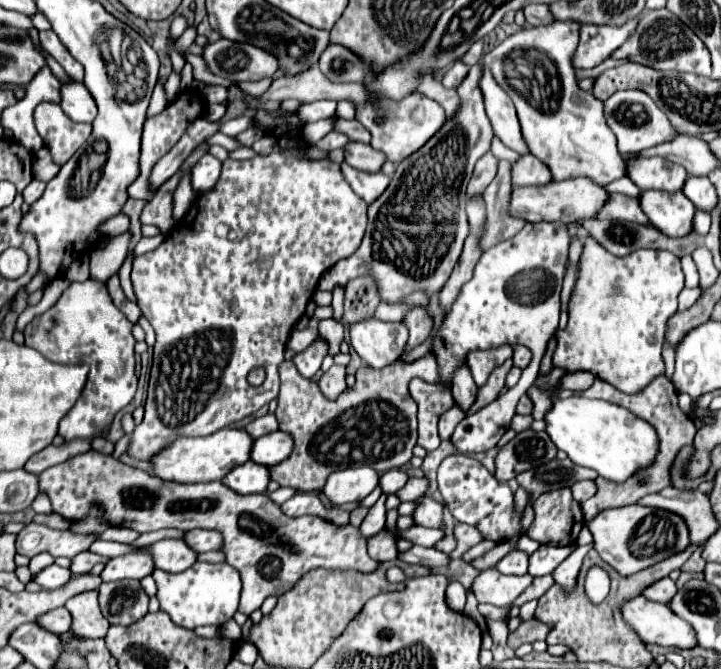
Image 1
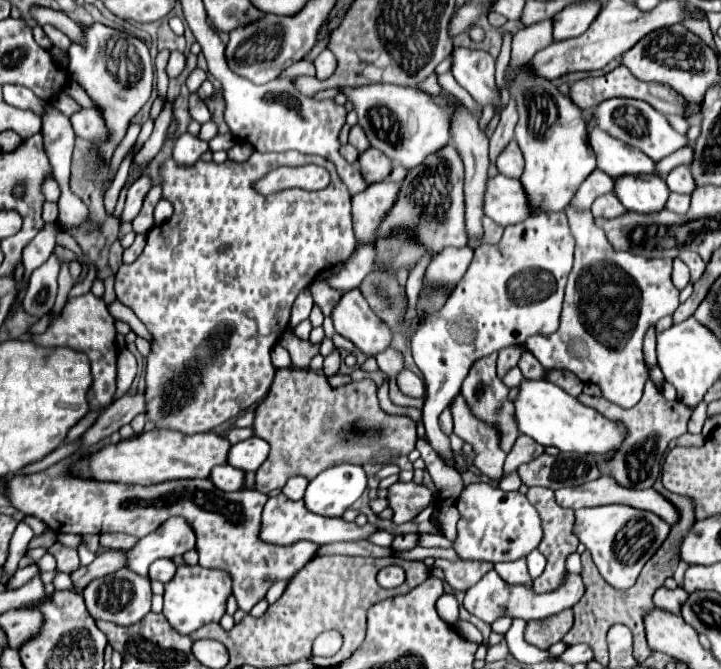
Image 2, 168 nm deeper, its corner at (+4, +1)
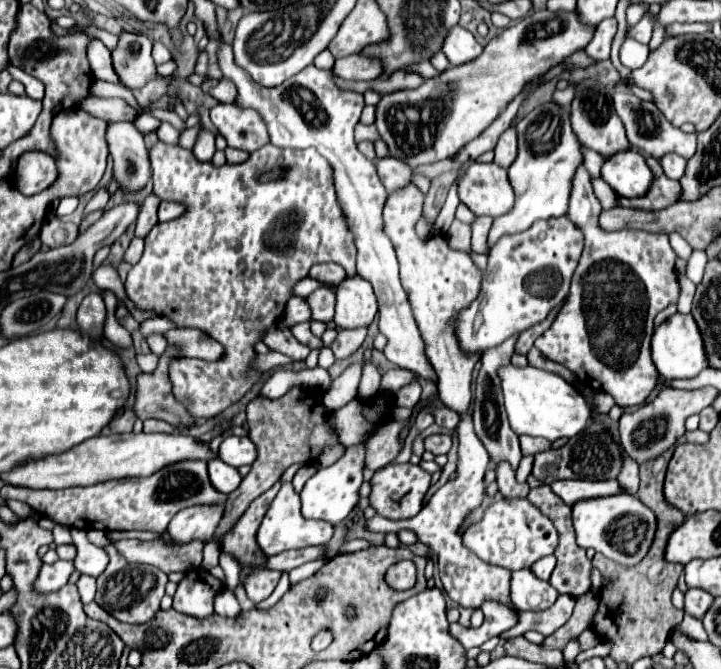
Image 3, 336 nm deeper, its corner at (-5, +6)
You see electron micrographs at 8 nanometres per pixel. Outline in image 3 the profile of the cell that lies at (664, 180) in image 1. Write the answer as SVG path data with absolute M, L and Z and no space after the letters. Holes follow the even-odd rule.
M582 79L574 83L574 99L570 107L570 123L574 129L574 135L578 135L578 141L588 147L598 151L602 157L612 155L614 151L626 151L630 149L630 143L624 135L624 125L618 119L612 103L612 93L602 85L598 79Z

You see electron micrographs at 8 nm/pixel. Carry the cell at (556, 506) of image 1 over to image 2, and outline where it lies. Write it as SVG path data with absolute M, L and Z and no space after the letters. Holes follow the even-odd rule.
M529 488L527 492L527 500L535 506L535 510L539 512L541 518L541 526L543 526L543 540L539 542L539 552L547 558L547 568L545 572L533 580L533 592L535 594L543 594L543 592L551 592L553 588L559 586L563 574L565 574L565 558L567 554L577 550L577 536L573 534L573 524L575 524L575 512L571 508L563 508L557 504L553 490L549 488Z

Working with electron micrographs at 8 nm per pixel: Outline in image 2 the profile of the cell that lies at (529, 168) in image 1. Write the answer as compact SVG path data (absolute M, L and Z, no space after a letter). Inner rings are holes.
M515 140L499 154L495 166L497 166L497 170L499 170L503 176L507 176L507 178L517 178L517 176L521 178L523 168L525 168L525 160L523 160L521 150L519 150L519 146L517 146Z

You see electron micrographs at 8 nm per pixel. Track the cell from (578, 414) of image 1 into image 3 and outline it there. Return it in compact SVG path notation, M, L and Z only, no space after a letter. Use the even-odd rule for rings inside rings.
M510 363L498 369L498 377L504 393L504 407L510 419L510 427L516 435L544 437L548 441L556 441L560 437L578 435L578 431L582 431L582 427L592 421L590 407L584 397L560 375L536 369L532 365L514 367Z

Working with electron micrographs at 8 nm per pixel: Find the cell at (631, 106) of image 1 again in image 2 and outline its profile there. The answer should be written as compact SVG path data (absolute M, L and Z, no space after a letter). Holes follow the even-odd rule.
M609 98L601 102L597 108L593 108L593 122L597 128L605 130L609 136L615 136L621 142L639 148L653 160L661 160L687 144L687 138L675 132L675 128L667 122L667 118L643 100Z

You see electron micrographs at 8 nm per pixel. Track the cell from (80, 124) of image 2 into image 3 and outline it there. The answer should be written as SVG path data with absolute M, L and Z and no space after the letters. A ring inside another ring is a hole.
M108 123L106 141L114 159L112 179L122 193L138 193L146 187L152 167L142 133L132 123Z

